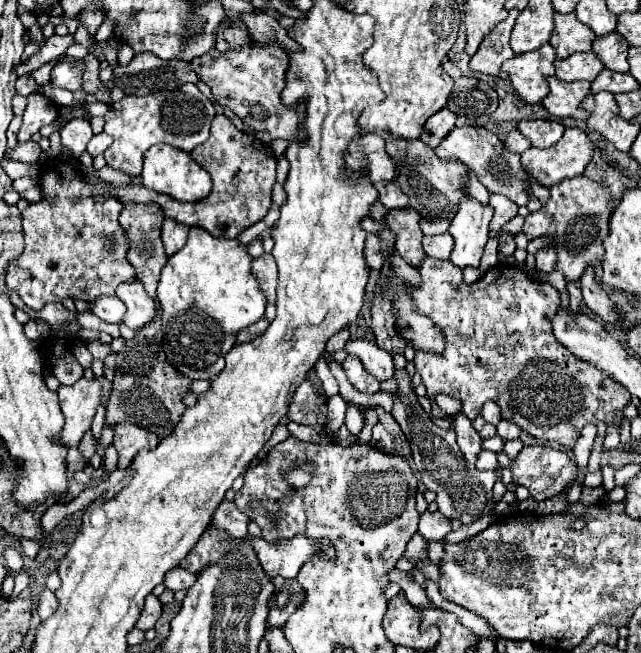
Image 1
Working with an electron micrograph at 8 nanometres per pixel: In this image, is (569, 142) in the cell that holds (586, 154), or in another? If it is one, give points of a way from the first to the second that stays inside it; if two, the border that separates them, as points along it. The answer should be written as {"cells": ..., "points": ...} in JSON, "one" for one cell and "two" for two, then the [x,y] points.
{"cells":"one","points":[[576,153]]}

